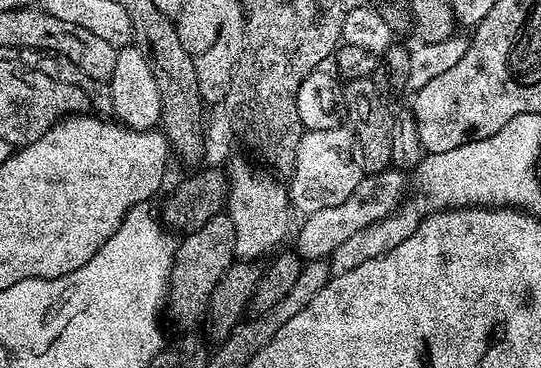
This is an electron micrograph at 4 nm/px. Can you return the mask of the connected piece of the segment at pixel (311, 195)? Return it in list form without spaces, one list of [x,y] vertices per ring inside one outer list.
[[[340,124],[324,130],[308,130],[301,136],[301,144],[297,144],[297,160],[295,171],[289,179],[289,197],[292,207],[300,210],[300,215],[306,216],[313,212],[321,212],[321,208],[333,208],[333,204],[341,204],[343,200],[349,200],[365,177],[363,162],[359,158],[359,145],[355,139],[355,133],[346,125]]]

